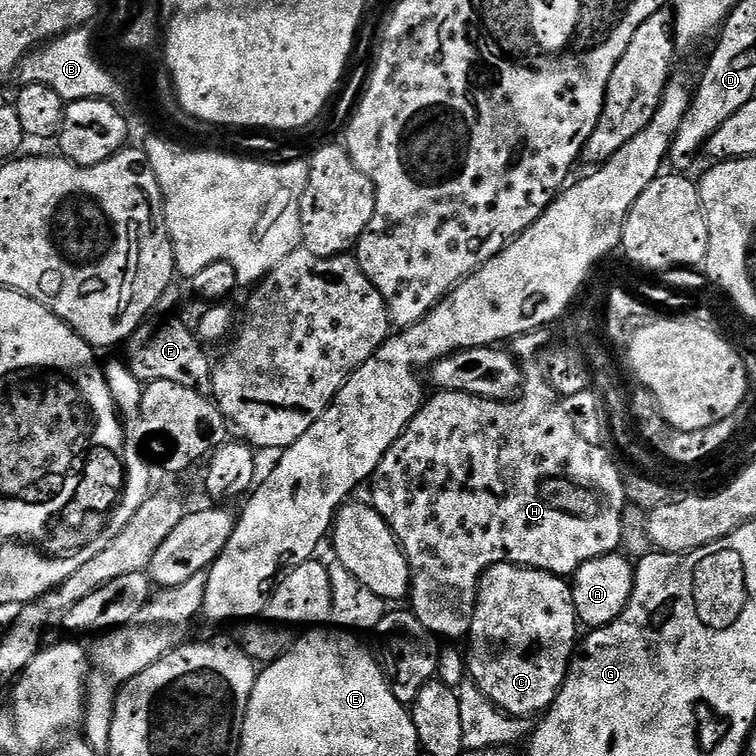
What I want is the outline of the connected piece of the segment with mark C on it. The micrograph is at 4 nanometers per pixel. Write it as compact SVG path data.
M499 564L493 568L487 568L484 571L483 578L480 579L479 588L476 589L476 609L474 610L474 618L470 622L470 630L466 637L466 645L468 644L468 672L472 675L469 676L471 683L477 684L482 690L482 694L486 694L486 698L490 698L490 702L494 702L509 716L532 718L535 717L535 712L537 714L547 712L566 678L569 663L577 651L578 636L576 640L576 628L578 629L578 621L574 610L572 585L565 577L555 576L537 568L522 568L519 564Z

